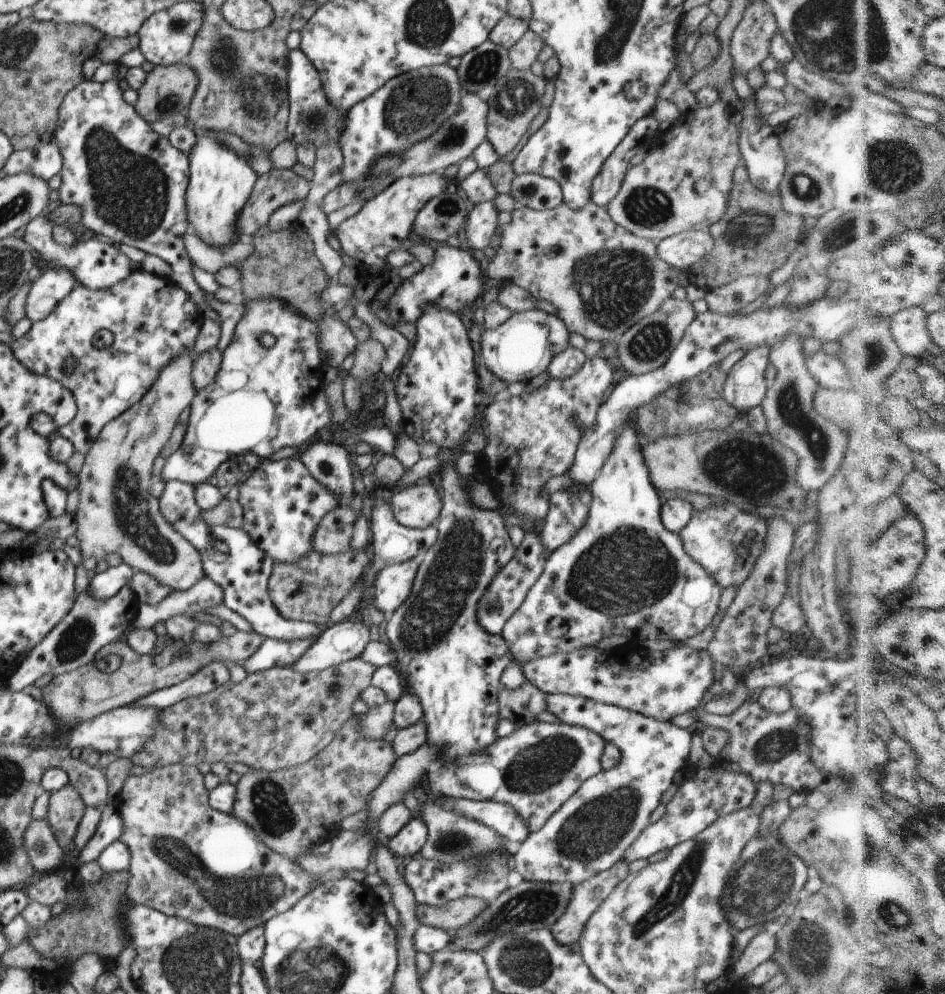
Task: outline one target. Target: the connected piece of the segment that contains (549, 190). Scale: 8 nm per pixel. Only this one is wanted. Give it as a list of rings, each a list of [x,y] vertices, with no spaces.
[[[536,173],[514,177],[508,194],[515,200],[516,208],[530,207],[539,211],[553,209],[563,203],[563,190],[553,178]]]

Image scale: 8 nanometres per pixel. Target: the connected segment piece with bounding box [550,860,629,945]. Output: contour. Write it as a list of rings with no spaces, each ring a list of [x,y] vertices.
[[[620,860],[608,870],[578,883],[573,888],[566,910],[550,928],[554,938],[563,945],[579,941],[592,911],[595,911],[600,903],[610,896],[612,889],[628,875],[628,863]]]

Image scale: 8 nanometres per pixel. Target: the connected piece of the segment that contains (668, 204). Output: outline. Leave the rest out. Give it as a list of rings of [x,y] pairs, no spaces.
[[[720,98],[709,107],[700,107],[680,126],[660,133],[660,138],[649,148],[646,159],[630,167],[618,194],[607,204],[612,220],[636,236],[655,242],[686,231],[708,230],[720,220],[727,209],[734,186],[732,173],[742,162],[739,149],[739,128],[732,124],[729,111]]]

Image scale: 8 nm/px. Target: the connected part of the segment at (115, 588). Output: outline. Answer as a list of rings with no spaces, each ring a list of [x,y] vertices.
[[[124,561],[118,566],[108,567],[104,572],[96,573],[89,582],[87,593],[96,601],[112,598],[124,585],[130,584],[135,571]]]

